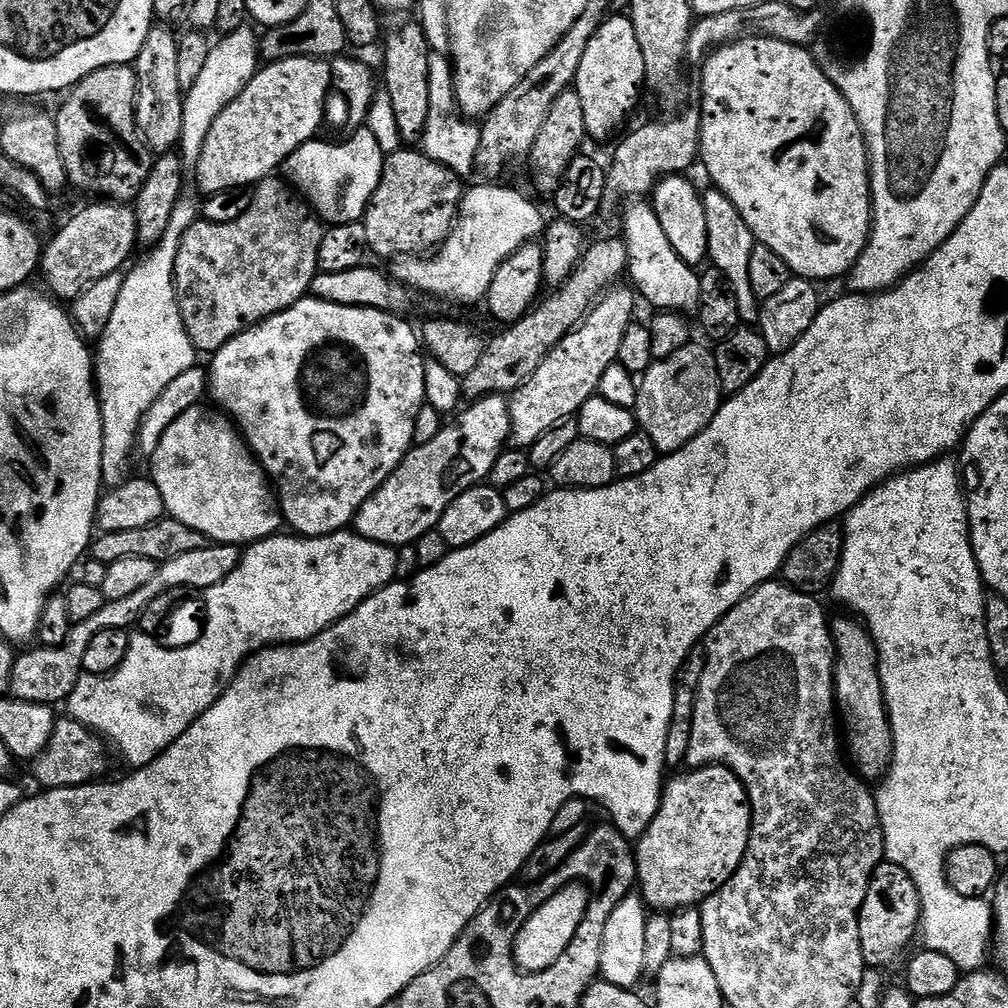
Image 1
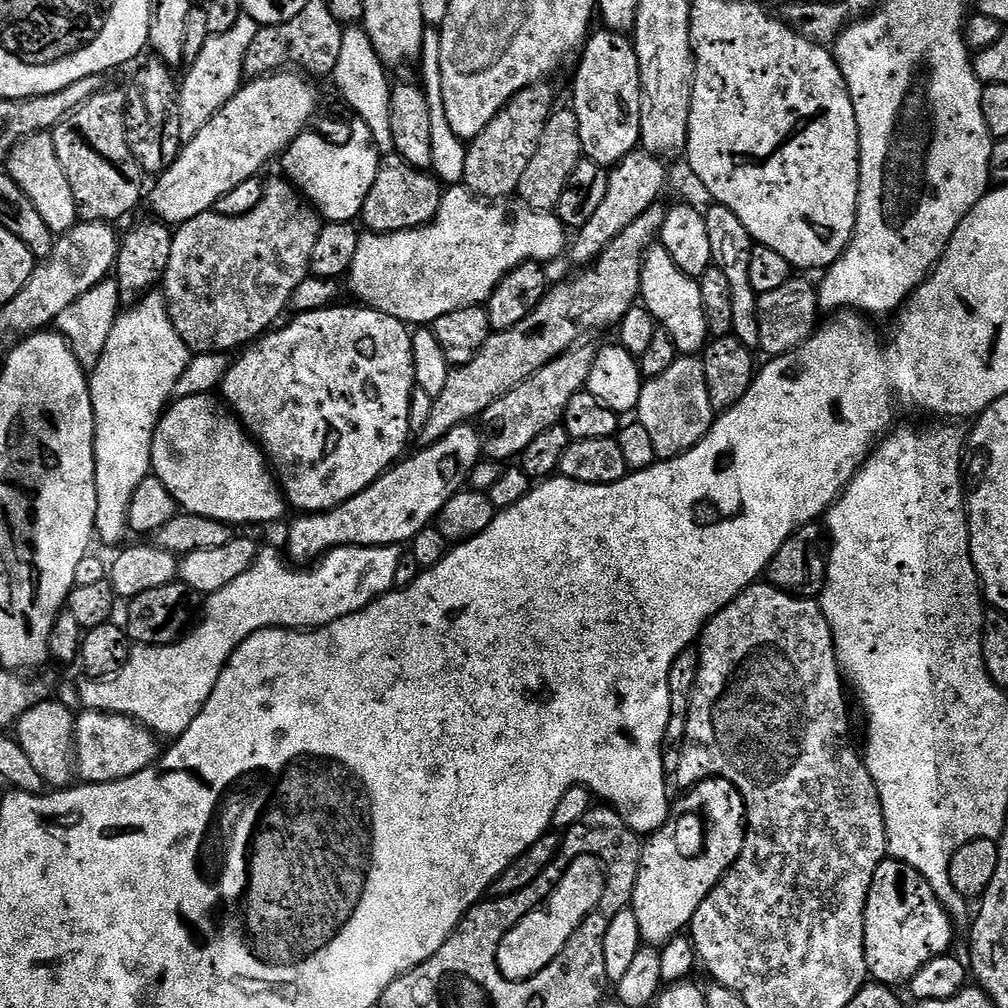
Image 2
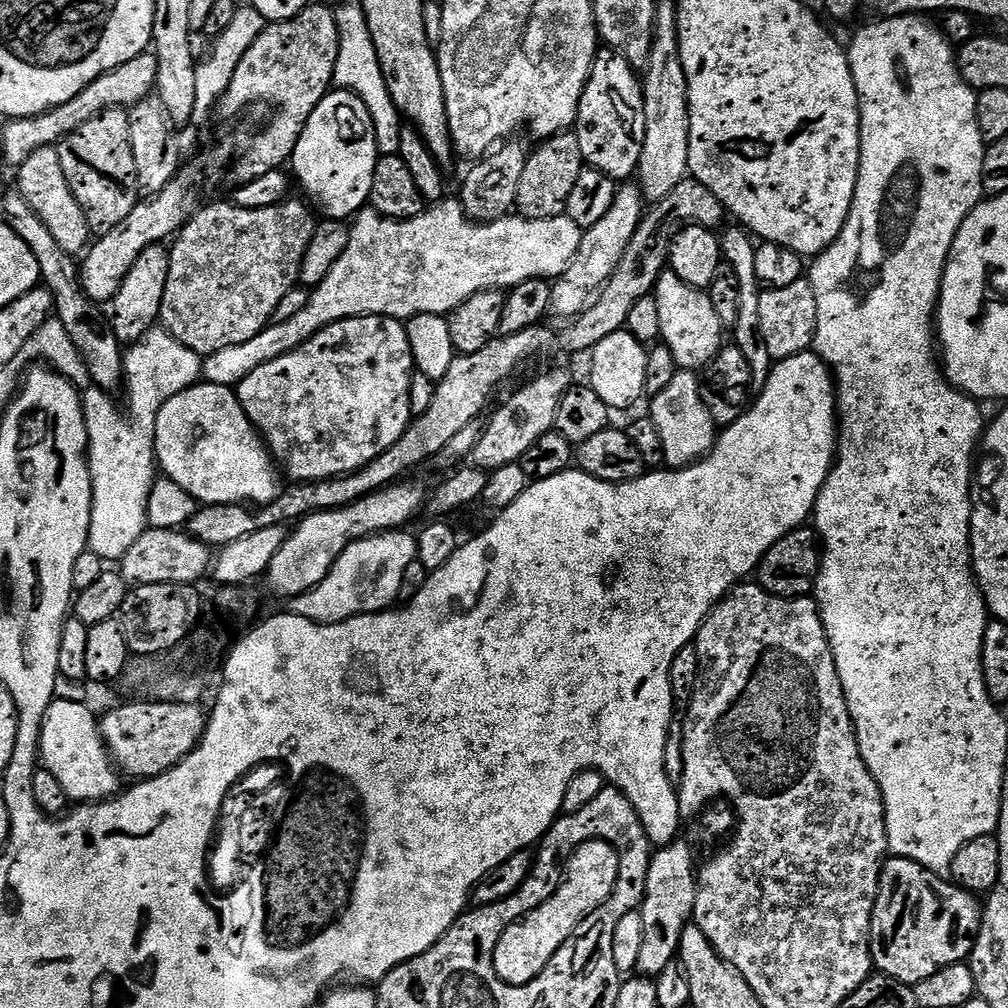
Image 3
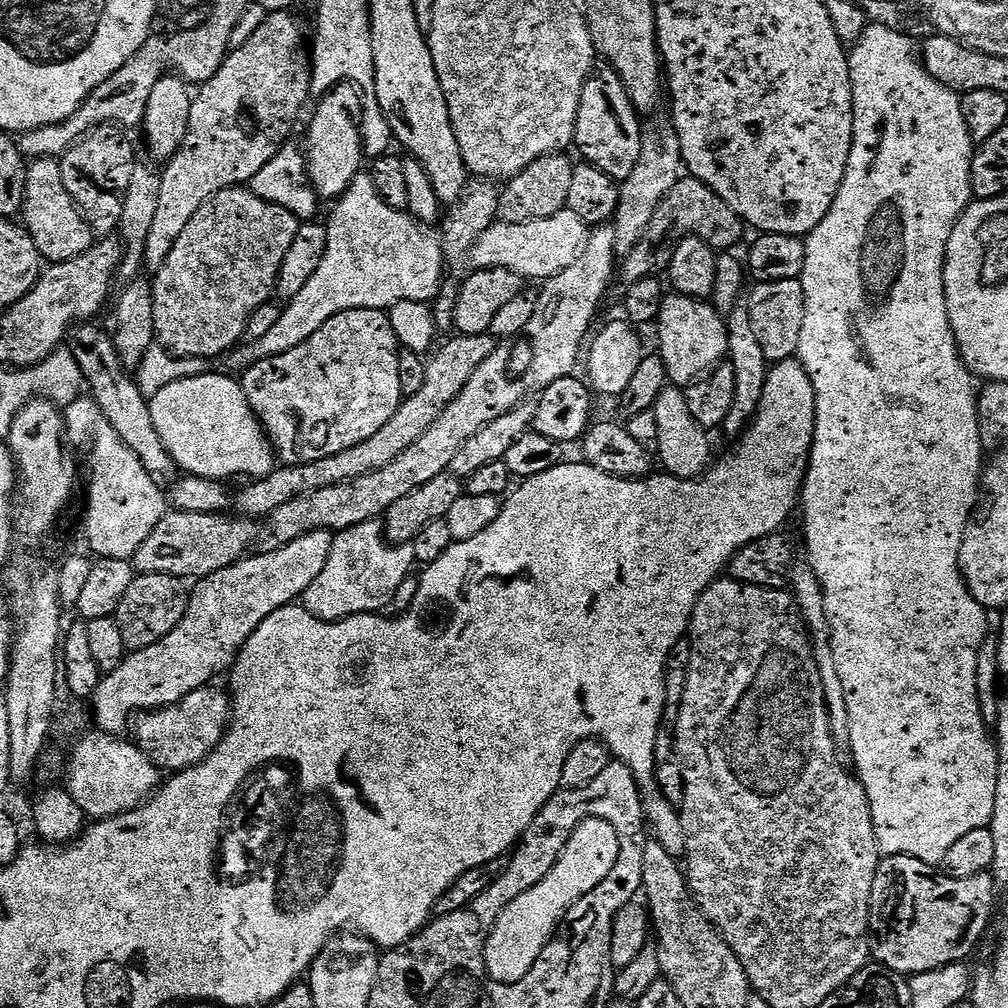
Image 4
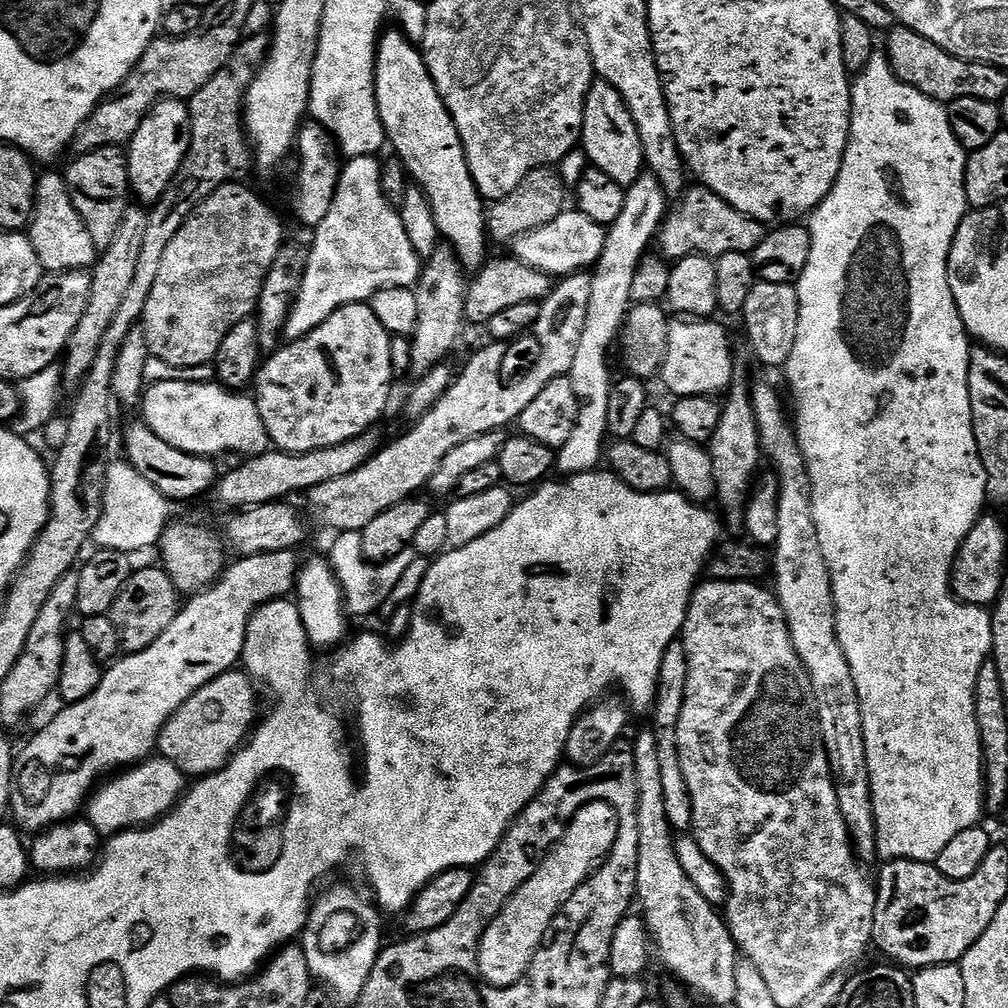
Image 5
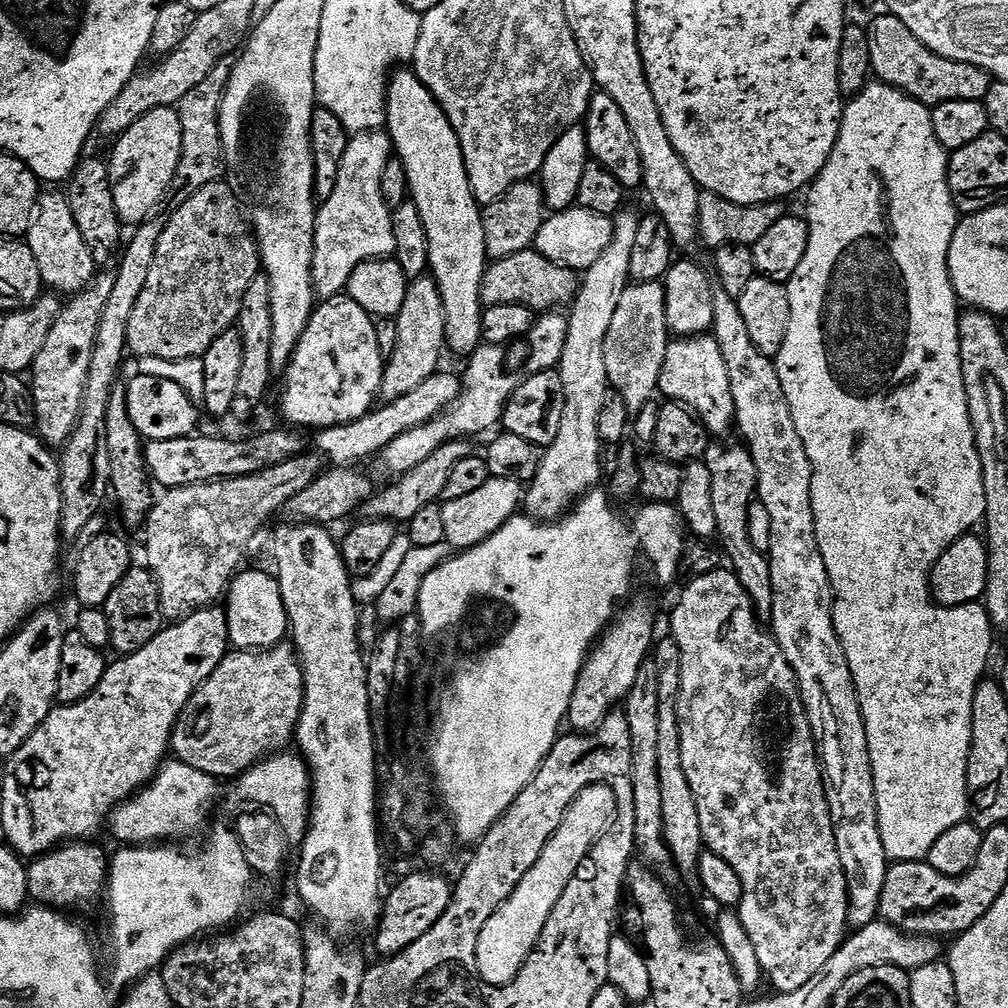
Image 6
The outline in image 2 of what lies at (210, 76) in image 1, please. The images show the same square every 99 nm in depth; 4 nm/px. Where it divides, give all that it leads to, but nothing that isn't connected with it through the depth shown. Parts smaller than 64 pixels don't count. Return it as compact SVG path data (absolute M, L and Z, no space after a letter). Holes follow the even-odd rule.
M247 14L238 18L238 23L231 30L226 30L226 34L209 36L206 46L202 46L202 54L194 58L192 64L187 65L184 80L179 81L180 101L178 102L178 118L182 126L181 141L187 142L238 94L238 90L245 83L244 63L246 62L246 50L250 50L250 42L254 42L256 37L257 23L254 18Z

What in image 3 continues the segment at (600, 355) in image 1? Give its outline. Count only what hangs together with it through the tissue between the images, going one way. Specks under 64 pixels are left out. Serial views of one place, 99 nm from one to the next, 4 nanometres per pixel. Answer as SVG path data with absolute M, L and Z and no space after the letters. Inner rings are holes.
M556 368L545 376L536 376L525 388L520 388L492 417L488 425L479 429L476 444L472 447L470 464L483 472L498 470L498 466L510 466L519 462L529 446L534 446L542 434L553 431L556 427L558 402L573 387L574 380L564 368Z

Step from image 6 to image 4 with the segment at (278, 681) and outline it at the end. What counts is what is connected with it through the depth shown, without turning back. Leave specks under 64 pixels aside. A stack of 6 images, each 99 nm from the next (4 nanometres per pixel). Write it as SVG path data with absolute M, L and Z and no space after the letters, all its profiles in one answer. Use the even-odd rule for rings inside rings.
M205 686L194 690L177 704L145 711L135 721L134 743L157 768L168 774L183 772L185 768L202 763L220 745L220 739L228 731L230 723L230 700L225 693L223 696L214 689Z

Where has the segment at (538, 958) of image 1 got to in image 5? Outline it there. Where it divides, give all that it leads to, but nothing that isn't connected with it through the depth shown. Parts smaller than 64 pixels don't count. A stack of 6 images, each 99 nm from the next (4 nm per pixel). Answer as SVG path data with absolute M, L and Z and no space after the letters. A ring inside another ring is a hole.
M605 800L590 802L586 806L582 806L578 810L578 814L574 814L563 838L557 842L551 853L540 861L538 870L534 870L531 878L515 894L508 897L504 909L496 915L484 932L484 937L480 940L480 974L484 983L493 984L496 988L509 988L528 973L528 967L531 966L537 950L545 943L546 937L564 904L572 897L574 890L578 890L578 886L582 886L584 881L592 875L594 866L607 860L612 852L618 838L619 825L618 814Z

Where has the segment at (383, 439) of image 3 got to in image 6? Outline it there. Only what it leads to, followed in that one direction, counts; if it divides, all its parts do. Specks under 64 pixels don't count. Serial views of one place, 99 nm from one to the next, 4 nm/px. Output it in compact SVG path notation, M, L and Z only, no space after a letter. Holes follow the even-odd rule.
M347 294L338 296L329 296L313 311L311 320L308 321L308 328L302 334L300 344L296 347L296 353L292 356L291 361L286 369L288 375L288 385L284 388L284 416L289 425L295 426L301 430L323 430L325 428L337 428L339 424L349 424L358 418L362 418L366 413L371 412L380 396L380 387L384 376L386 358L378 346L378 334L376 333L377 321L367 313L366 310L351 299Z

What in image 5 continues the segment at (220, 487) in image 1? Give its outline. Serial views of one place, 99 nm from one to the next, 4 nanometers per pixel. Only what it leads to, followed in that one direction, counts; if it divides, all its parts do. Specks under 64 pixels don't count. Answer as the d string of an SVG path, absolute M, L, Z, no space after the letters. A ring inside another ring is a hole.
M157 380L144 389L142 420L158 438L195 456L220 458L223 452L241 452L251 458L269 451L268 431L251 395L229 390L216 382Z

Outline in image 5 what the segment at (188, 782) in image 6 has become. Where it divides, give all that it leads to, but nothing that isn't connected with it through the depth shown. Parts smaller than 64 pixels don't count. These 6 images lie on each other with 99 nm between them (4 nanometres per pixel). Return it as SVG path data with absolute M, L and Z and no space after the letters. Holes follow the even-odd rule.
M156 754L105 779L86 801L86 818L92 823L94 830L100 832L101 837L111 838L120 832L139 830L164 819L165 814L175 808L185 791L184 772L174 766L174 762Z

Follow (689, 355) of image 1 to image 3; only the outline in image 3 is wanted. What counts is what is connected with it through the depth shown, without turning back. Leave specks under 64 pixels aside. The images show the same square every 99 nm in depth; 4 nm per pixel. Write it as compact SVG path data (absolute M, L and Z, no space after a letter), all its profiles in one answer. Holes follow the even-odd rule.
M677 370L674 378L670 378L670 384L657 396L651 397L652 412L650 419L654 422L654 430L658 430L658 438L662 440L662 454L664 464L669 469L687 468L689 464L695 464L708 455L708 451L716 445L718 425L714 418L710 418L710 412L706 410L706 404L702 402L700 394L700 381L697 373L692 370Z

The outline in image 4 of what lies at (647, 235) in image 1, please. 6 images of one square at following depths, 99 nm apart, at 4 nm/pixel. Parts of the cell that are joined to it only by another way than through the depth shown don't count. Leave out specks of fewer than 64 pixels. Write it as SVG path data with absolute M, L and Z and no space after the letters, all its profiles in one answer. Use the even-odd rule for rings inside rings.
M679 294L665 295L660 316L654 325L654 331L660 335L658 354L666 366L668 379L681 390L687 389L697 380L707 376L728 355L728 325L725 317L718 315L708 300L696 300L692 296Z

